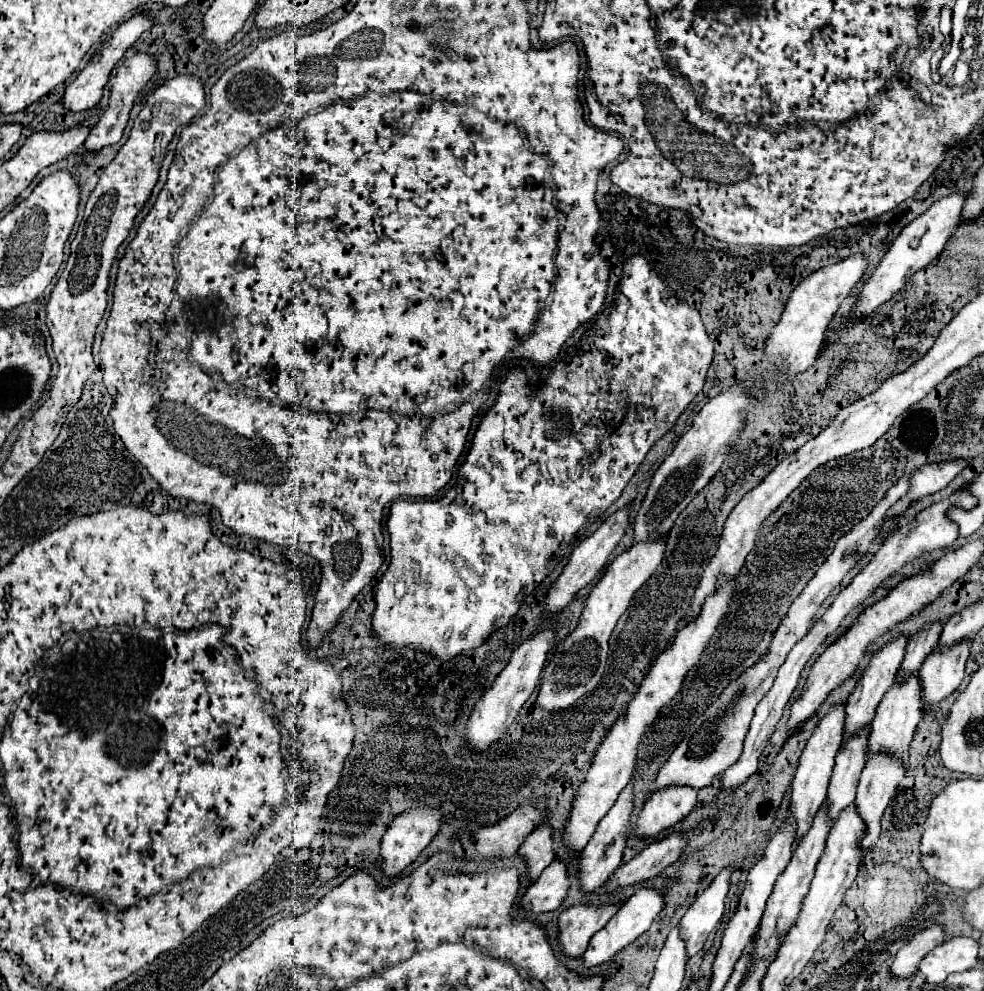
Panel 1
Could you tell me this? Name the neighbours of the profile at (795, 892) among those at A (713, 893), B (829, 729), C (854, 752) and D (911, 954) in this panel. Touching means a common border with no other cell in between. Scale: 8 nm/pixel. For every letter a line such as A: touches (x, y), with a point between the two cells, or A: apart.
A: apart
B: touches (812, 819)
C: touches (826, 812)
D: apart

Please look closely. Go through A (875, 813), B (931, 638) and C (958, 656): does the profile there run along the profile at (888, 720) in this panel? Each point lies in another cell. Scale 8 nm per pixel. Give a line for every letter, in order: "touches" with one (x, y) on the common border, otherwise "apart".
A: touches (890, 754)
B: touches (908, 673)
C: touches (920, 689)

